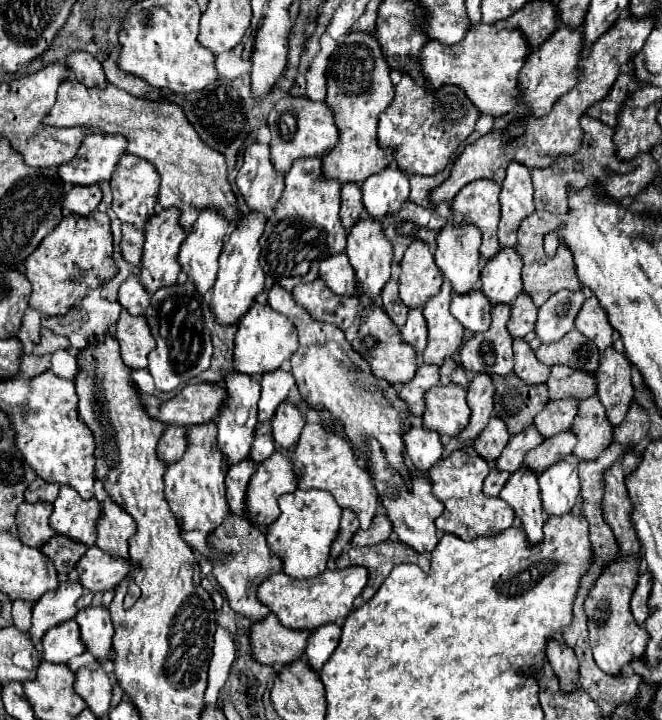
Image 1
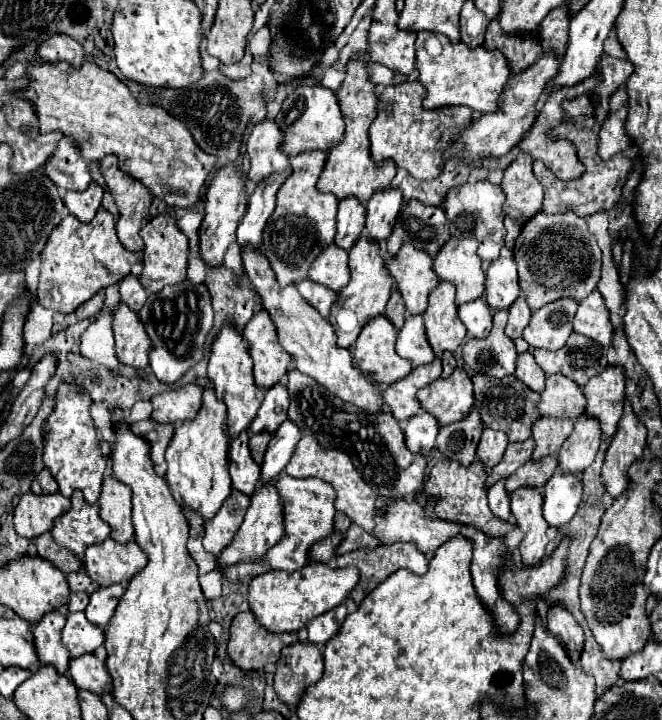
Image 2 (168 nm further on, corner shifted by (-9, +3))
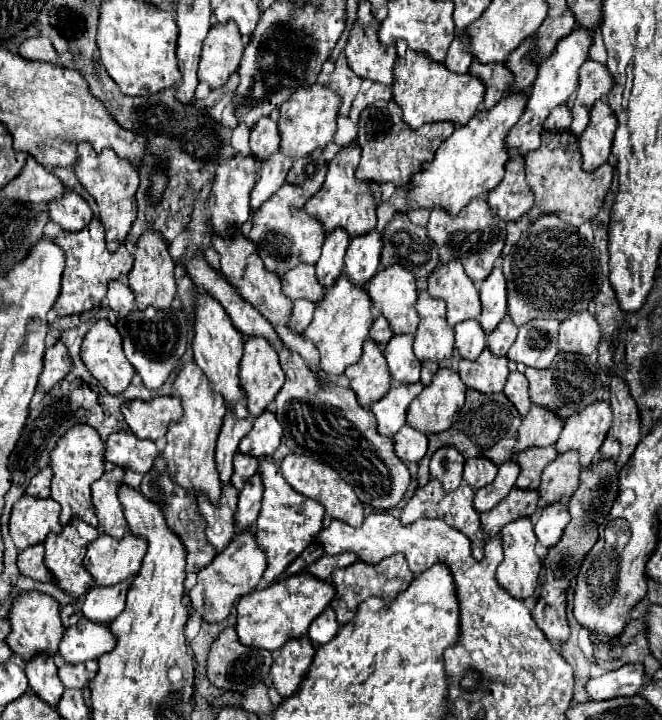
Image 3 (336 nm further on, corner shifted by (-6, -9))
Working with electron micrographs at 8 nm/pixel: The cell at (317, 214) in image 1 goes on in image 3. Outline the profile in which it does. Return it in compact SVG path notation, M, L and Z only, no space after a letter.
M315 150L309 156L295 160L291 172L295 174L295 178L301 178L299 184L285 182L265 204L261 204L261 208L257 208L257 212L253 212L251 216L251 232L249 232L249 240L257 244L265 268L269 268L279 276L299 264L315 264L317 256L321 254L321 244L325 240L321 224L309 218L309 214L303 210L305 202L321 188L321 182L325 180L327 162L321 150Z

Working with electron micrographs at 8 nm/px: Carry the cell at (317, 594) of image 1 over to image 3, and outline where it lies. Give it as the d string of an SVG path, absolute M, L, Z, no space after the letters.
M307 572L279 580L265 590L253 590L251 594L241 596L237 602L237 638L245 646L265 648L269 652L279 650L291 638L303 636L309 630L309 624L331 604L335 592L329 582L317 580Z

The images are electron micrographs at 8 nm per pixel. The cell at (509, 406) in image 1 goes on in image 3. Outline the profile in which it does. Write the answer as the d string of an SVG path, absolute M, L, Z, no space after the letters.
M467 390L467 400L459 414L455 416L453 424L449 430L439 432L439 434L429 434L429 450L419 462L419 472L417 472L417 486L425 486L429 482L429 460L437 448L451 446L457 448L465 460L483 456L491 460L495 466L507 462L513 458L511 450L517 440L517 428L521 426L521 416L517 416L513 404L509 404L507 396L503 392L499 394L483 394L477 390Z

